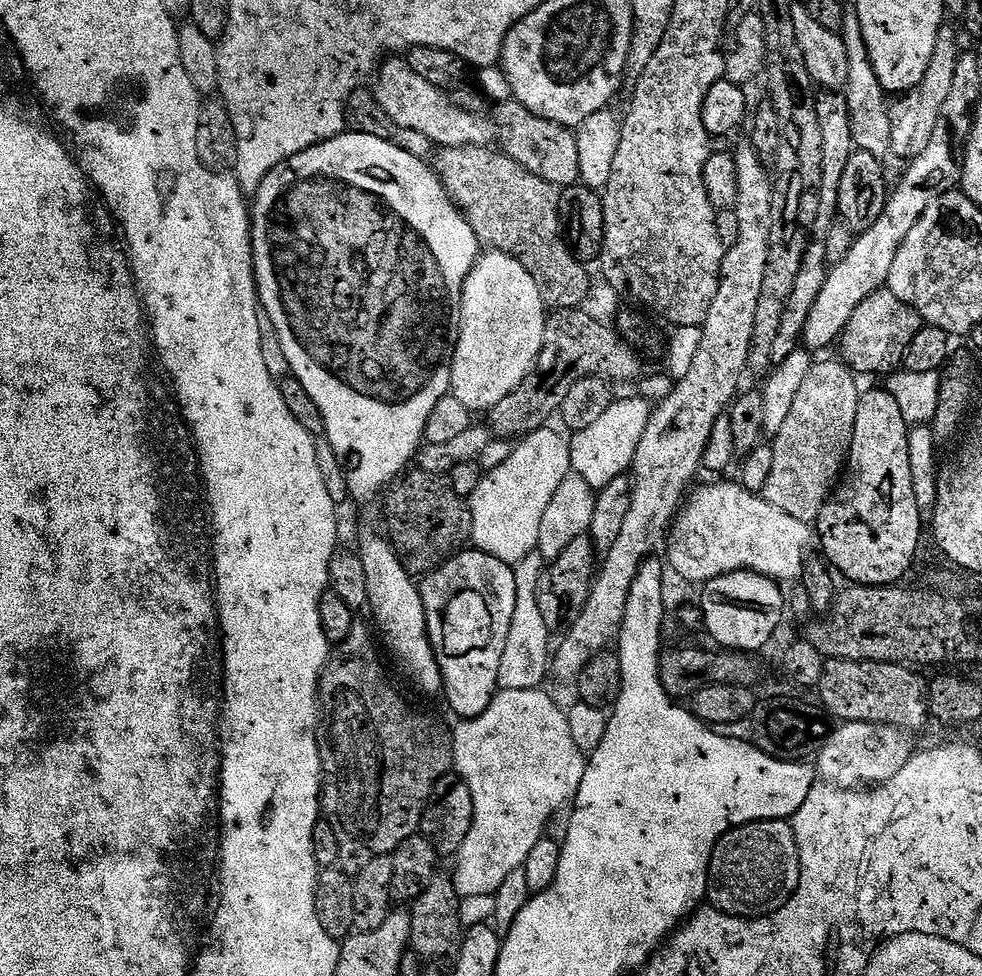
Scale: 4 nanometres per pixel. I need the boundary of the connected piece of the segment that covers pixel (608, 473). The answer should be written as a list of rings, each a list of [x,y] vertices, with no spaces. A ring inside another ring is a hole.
[[[628,396],[625,400],[613,399],[612,405],[595,423],[571,437],[568,449],[572,472],[597,490],[610,486],[614,478],[625,475],[634,462],[634,454],[638,450],[638,442],[642,442],[642,434],[646,434],[652,410],[653,405],[647,404],[640,396]]]

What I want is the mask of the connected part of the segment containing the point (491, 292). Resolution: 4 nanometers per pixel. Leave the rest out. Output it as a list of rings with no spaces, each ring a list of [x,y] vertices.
[[[491,250],[481,251],[476,258],[476,265],[470,270],[470,274],[464,283],[462,290],[462,302],[460,303],[460,337],[456,343],[456,353],[454,354],[454,362],[452,363],[452,386],[450,395],[458,398],[462,405],[466,406],[472,414],[487,414],[492,408],[498,406],[504,398],[510,393],[516,391],[521,382],[531,374],[531,366],[533,359],[538,358],[541,350],[543,350],[543,332],[546,319],[546,305],[542,294],[538,290],[538,286],[534,282],[534,278],[526,270],[526,266],[522,266],[520,260],[515,260],[510,254],[505,252],[493,252]]]

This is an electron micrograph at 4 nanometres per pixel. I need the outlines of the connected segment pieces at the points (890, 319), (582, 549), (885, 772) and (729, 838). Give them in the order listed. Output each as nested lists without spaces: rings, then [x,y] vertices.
[[[887,290],[875,292],[866,298],[866,302],[862,302],[862,306],[858,306],[858,310],[854,310],[844,335],[838,341],[839,355],[853,372],[883,377],[903,365],[907,348],[921,327],[920,315],[906,306],[902,298],[894,298],[894,294]]]
[[[585,534],[574,538],[558,558],[545,567],[542,578],[538,582],[536,597],[538,610],[542,610],[542,622],[546,622],[549,633],[563,634],[578,622],[582,610],[592,593],[592,582],[598,571],[598,553],[592,544],[592,537]]]
[[[844,722],[839,725],[840,729],[833,731],[818,753],[818,772],[829,784],[837,786],[879,786],[885,784],[914,754],[912,740],[903,728],[895,728],[889,724],[871,724],[870,722]]]
[[[759,820],[753,824],[743,824],[741,828],[731,828],[716,843],[712,851],[712,861],[708,867],[707,899],[711,907],[728,916],[740,916],[743,920],[756,920],[759,916],[769,916],[783,906],[794,894],[800,881],[800,841],[794,834],[788,820]]]

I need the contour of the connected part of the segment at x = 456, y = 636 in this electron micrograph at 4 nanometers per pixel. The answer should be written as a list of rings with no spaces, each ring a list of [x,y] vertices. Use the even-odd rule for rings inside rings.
[[[461,550],[455,556],[448,557],[439,568],[429,572],[426,576],[428,584],[419,585],[420,597],[426,610],[426,622],[428,623],[428,637],[432,643],[432,649],[436,655],[436,661],[440,667],[440,673],[444,679],[443,695],[448,696],[448,704],[452,707],[452,712],[461,721],[472,720],[476,716],[481,716],[488,709],[493,696],[498,691],[498,666],[502,666],[502,650],[506,650],[506,638],[510,638],[510,622],[514,618],[514,606],[516,605],[516,574],[513,565],[503,564],[498,558],[479,550]]]

